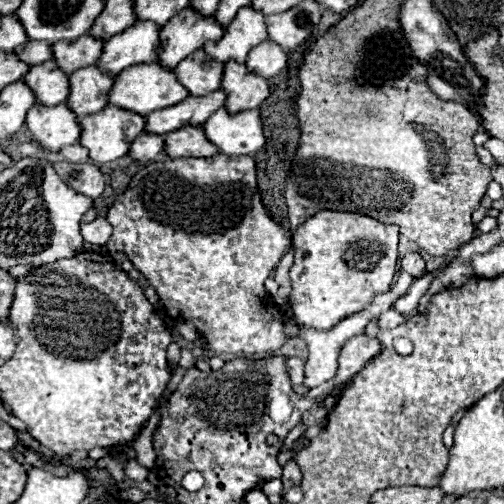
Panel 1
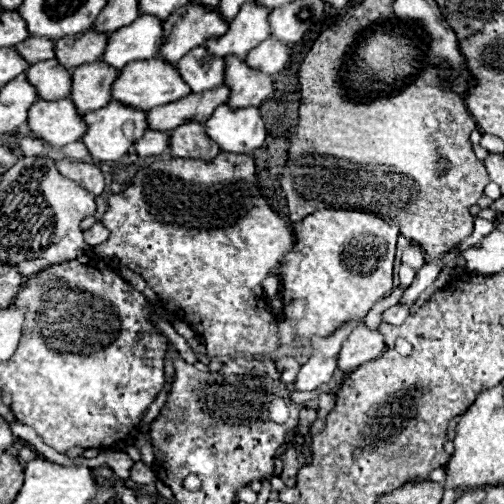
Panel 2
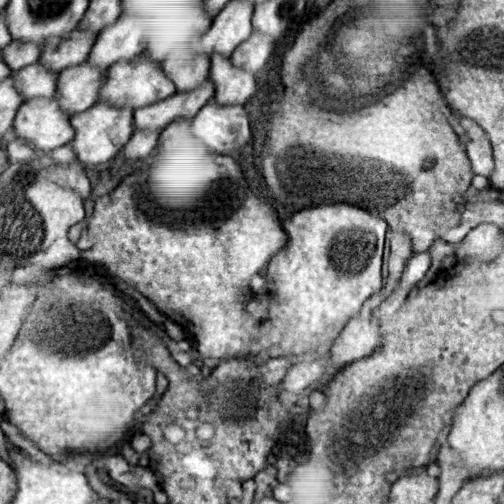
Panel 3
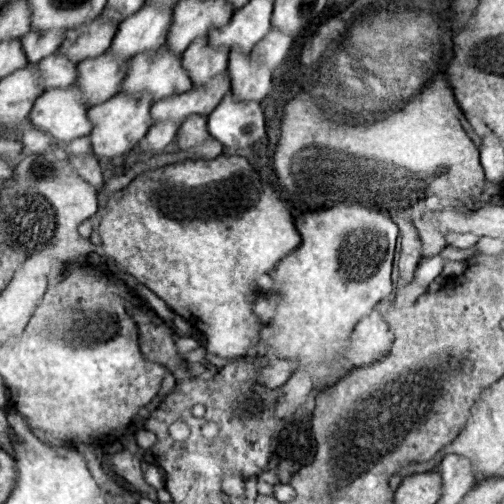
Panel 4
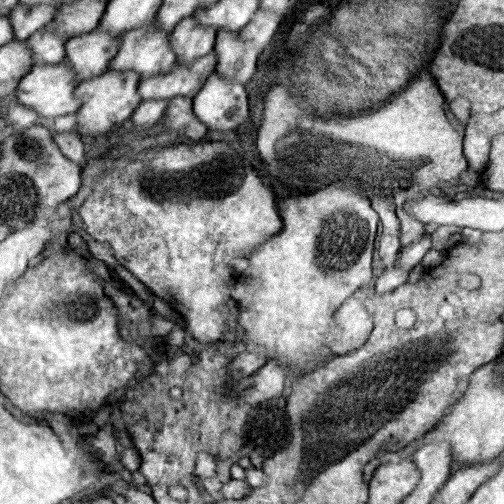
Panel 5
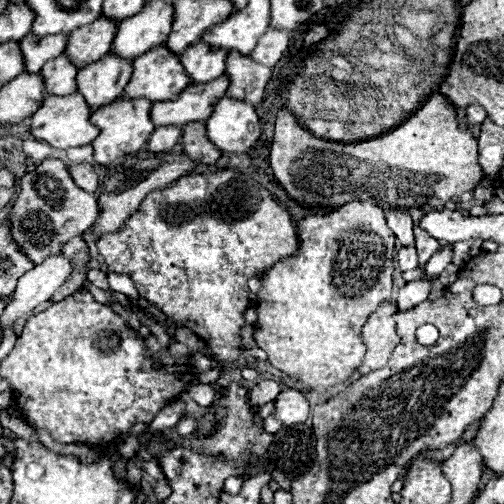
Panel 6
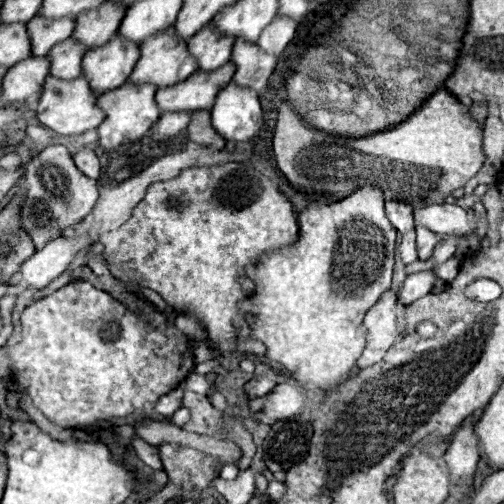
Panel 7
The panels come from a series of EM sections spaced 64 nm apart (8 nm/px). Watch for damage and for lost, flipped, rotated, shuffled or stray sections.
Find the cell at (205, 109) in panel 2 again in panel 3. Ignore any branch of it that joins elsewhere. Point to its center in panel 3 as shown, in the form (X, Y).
(184, 107)

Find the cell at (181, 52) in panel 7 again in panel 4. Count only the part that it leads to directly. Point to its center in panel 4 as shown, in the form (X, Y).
(158, 74)

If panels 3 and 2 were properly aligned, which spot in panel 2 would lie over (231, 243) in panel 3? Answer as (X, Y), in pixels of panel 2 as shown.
(242, 242)

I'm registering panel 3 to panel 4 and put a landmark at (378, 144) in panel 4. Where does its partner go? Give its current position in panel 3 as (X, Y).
(363, 140)

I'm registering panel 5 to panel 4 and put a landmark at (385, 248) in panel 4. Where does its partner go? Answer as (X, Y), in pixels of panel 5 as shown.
(366, 236)

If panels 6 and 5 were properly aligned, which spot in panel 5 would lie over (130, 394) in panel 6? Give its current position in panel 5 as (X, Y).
(105, 363)

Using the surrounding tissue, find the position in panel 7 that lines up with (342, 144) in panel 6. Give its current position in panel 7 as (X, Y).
(345, 136)

